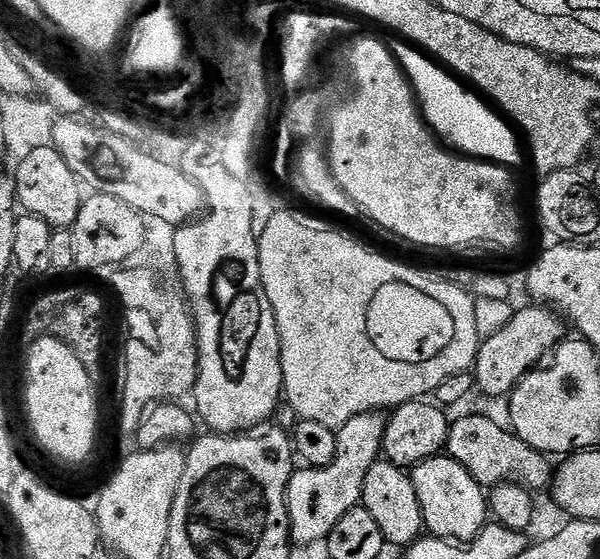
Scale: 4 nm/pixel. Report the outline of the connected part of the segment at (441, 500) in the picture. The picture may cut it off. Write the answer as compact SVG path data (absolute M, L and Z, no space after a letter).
M449 454L433 456L420 462L412 470L416 486L416 498L420 498L420 510L424 514L425 531L445 540L470 540L478 536L488 523L488 496L482 485L453 460Z

